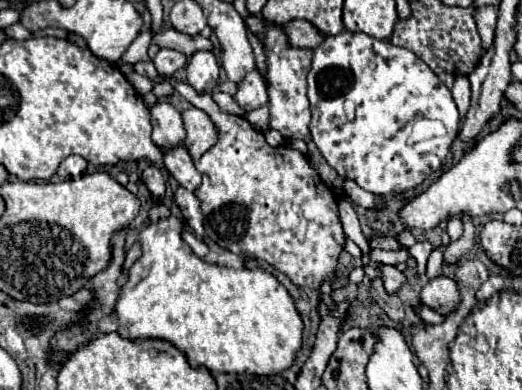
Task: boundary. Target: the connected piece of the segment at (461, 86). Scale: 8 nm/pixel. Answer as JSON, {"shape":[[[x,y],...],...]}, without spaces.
{"shape":[[[457,76],[455,78],[455,86],[451,88],[451,94],[453,94],[453,100],[459,108],[459,114],[461,114],[461,120],[465,118],[465,112],[469,110],[469,100],[471,100],[471,84],[469,84],[469,78],[467,76]]]}

